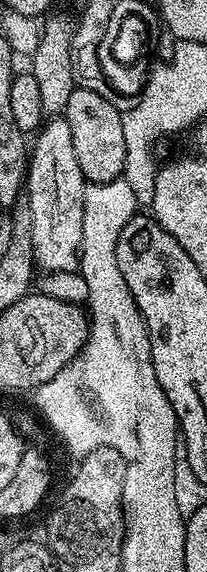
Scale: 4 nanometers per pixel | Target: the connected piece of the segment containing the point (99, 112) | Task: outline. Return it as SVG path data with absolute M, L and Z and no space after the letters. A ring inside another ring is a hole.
M77 85L66 101L63 118L70 125L70 137L74 141L74 157L78 157L78 169L82 169L89 184L109 183L121 178L126 165L126 140L122 134L123 114L106 97L98 97L90 89Z

